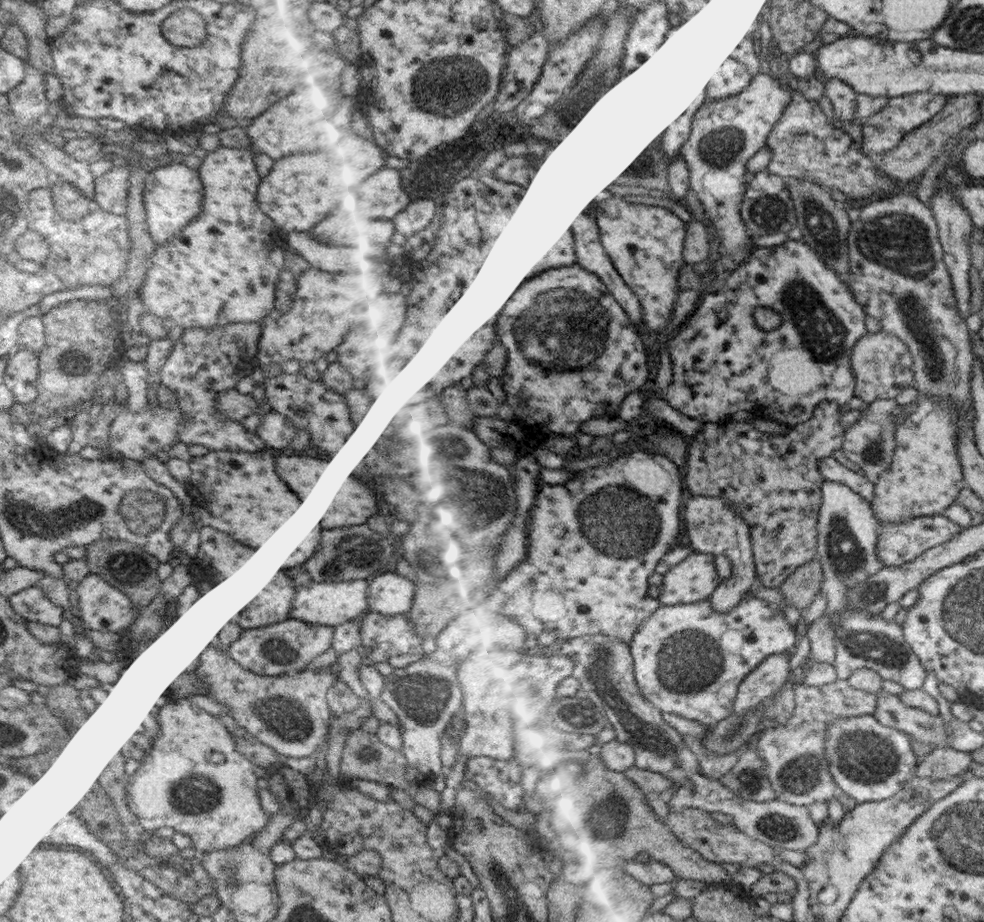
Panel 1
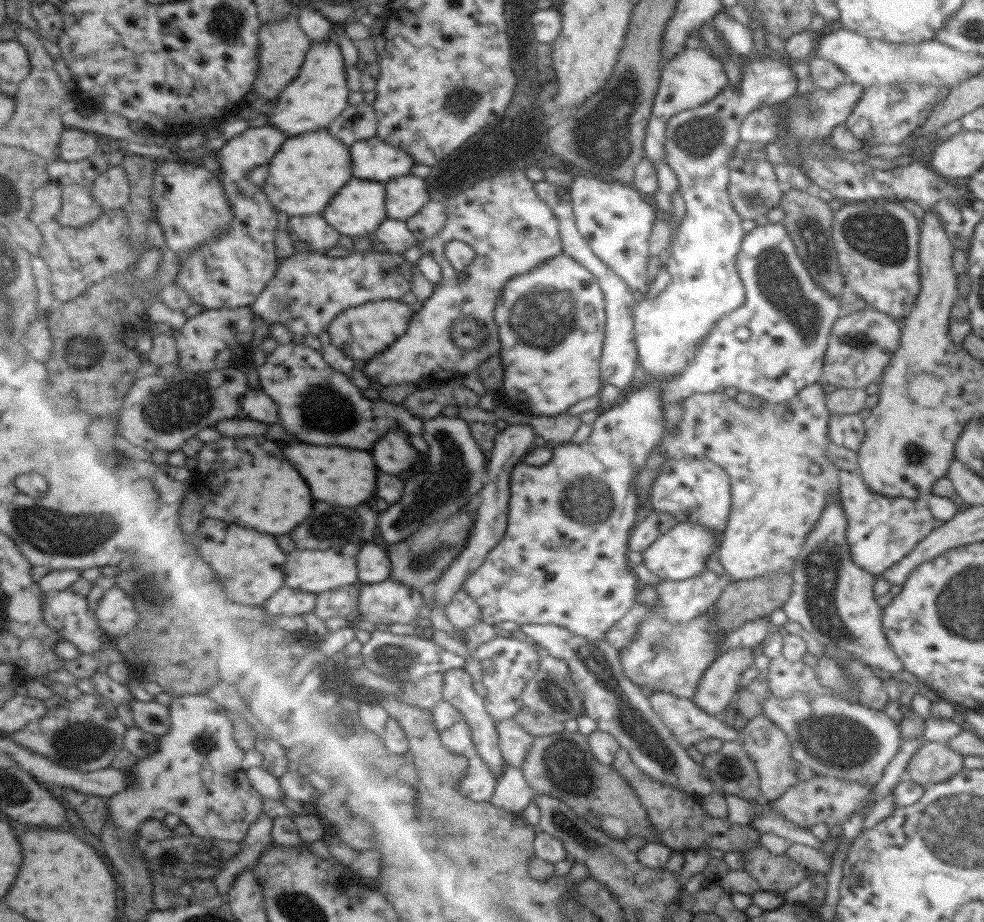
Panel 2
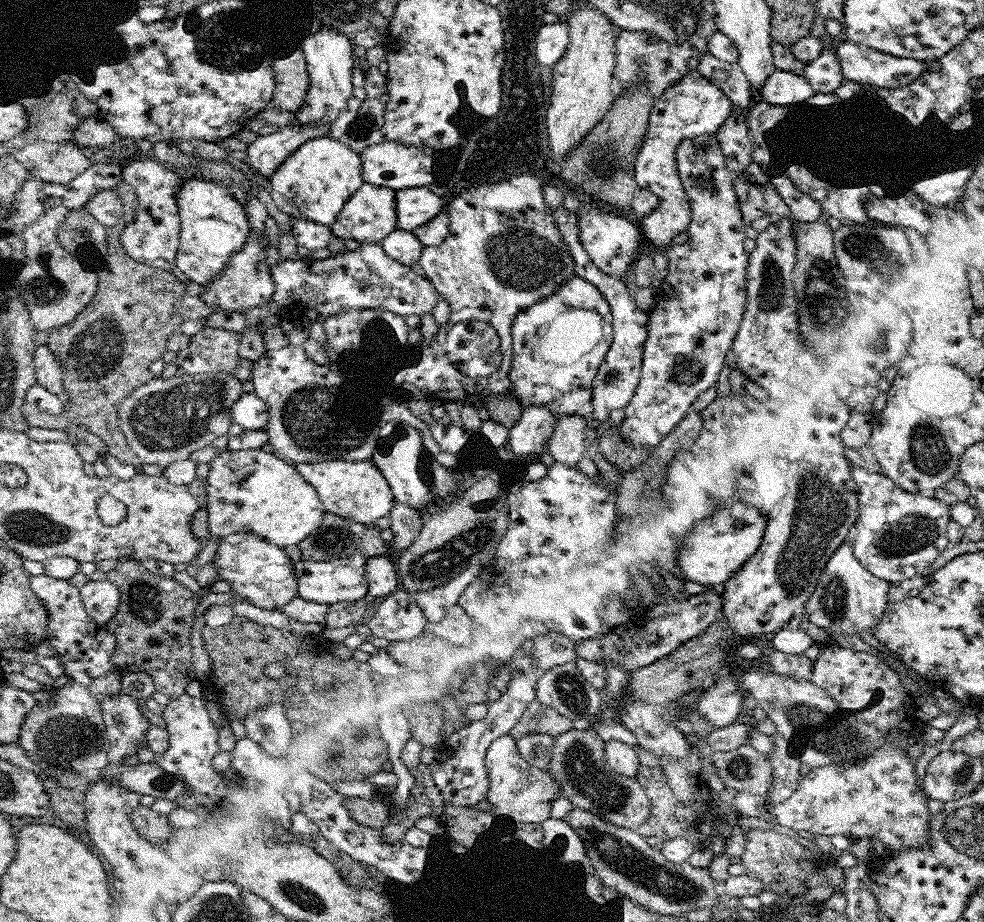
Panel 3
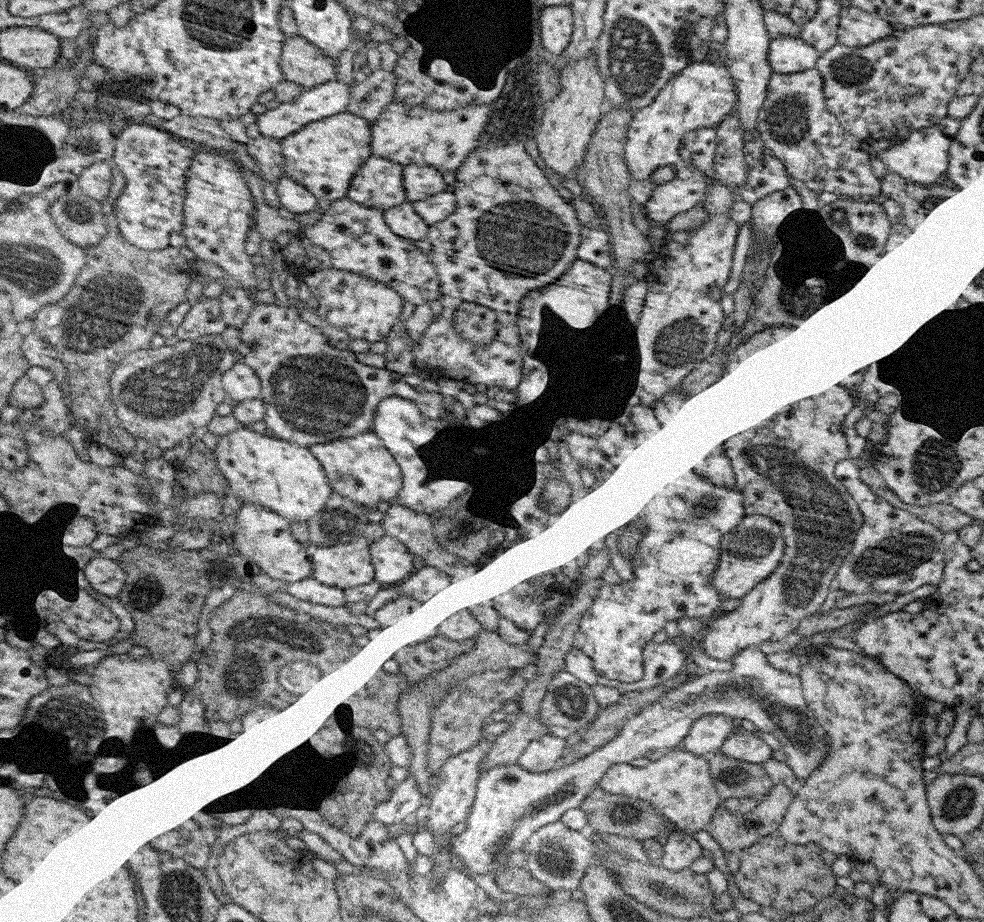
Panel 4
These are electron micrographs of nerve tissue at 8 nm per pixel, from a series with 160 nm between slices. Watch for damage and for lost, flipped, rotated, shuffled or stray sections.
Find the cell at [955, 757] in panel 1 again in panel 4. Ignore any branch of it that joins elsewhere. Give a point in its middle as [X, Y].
[959, 803]

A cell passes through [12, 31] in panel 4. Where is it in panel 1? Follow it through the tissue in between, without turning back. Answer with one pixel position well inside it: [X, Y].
[2, 72]

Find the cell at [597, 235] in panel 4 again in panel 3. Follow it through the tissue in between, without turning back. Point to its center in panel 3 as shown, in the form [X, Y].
[617, 384]

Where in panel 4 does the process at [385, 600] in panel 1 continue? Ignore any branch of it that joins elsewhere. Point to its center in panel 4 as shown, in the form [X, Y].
[391, 561]

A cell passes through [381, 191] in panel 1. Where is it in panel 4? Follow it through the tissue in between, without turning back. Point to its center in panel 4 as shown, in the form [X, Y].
[422, 181]

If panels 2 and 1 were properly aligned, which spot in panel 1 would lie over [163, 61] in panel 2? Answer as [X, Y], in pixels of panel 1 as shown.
[159, 66]

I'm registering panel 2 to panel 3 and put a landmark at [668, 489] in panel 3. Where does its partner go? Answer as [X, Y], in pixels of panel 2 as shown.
[665, 471]

